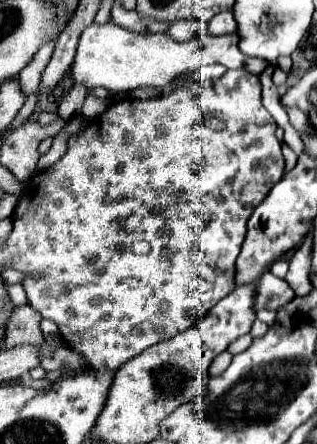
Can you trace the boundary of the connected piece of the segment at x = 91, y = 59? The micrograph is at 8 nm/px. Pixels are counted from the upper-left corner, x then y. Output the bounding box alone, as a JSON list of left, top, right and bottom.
[71,21,267,93]

